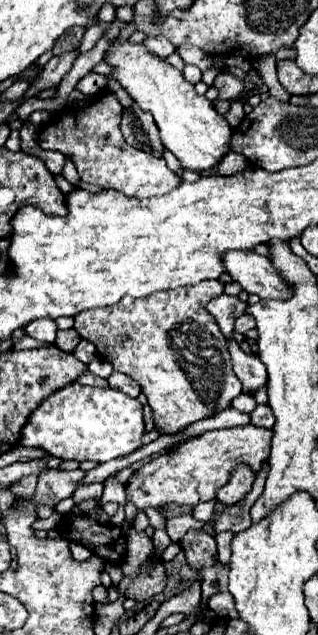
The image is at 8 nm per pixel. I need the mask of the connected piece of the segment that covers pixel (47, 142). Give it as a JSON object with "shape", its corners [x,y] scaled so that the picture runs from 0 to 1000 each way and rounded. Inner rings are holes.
{"shape":[[[352,145],[308,151],[270,173],[208,173],[176,192],[151,189],[119,211],[119,224],[138,236],[182,236],[201,246],[226,243],[252,283],[302,290],[314,296],[358,296],[421,312],[472,312],[528,306],[566,293],[572,280],[522,261],[516,249],[491,249],[453,236],[396,227],[377,208],[384,167]]]}

